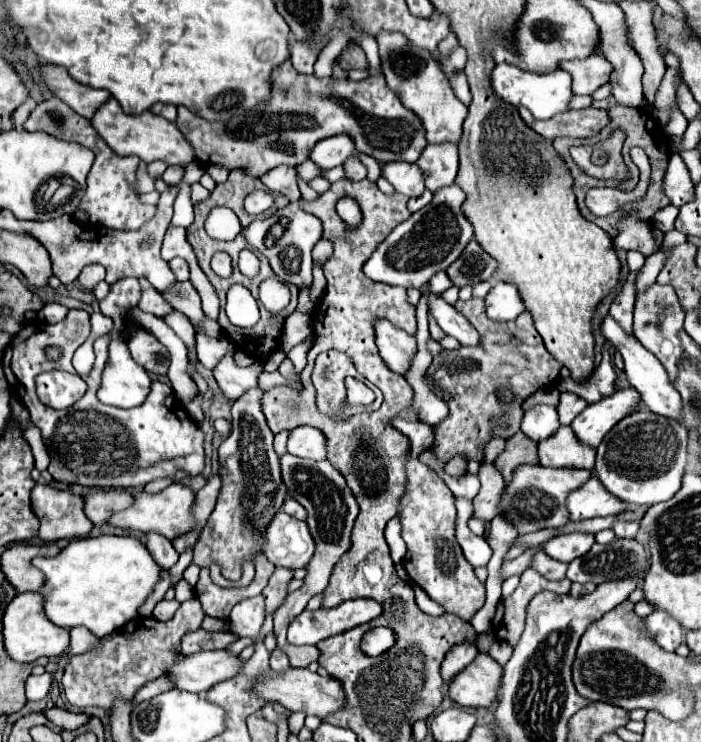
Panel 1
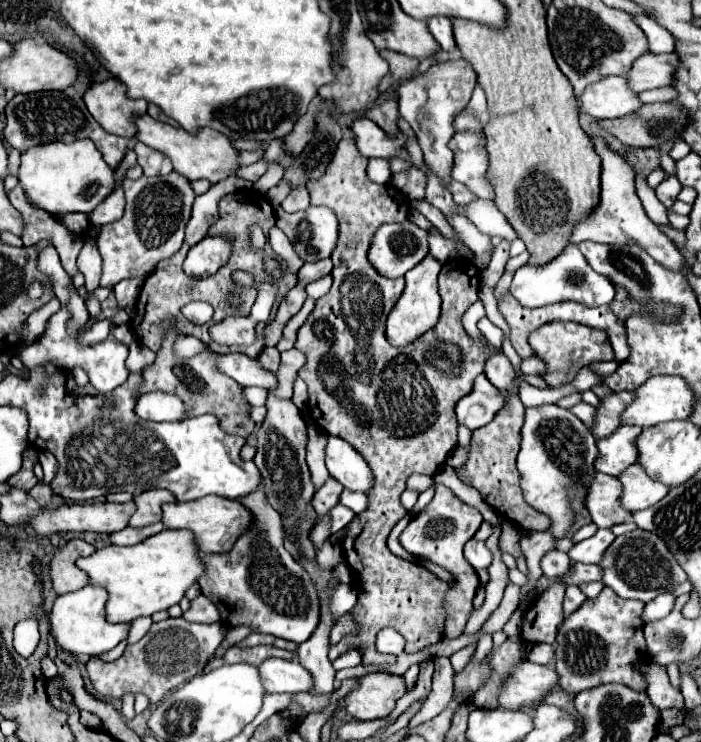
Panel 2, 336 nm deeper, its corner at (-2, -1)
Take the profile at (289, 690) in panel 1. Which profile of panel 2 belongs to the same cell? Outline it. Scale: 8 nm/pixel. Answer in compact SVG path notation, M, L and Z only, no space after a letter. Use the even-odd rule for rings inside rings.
M376 672L362 676L360 686L352 690L344 702L354 720L376 720L386 718L406 692L404 676Z

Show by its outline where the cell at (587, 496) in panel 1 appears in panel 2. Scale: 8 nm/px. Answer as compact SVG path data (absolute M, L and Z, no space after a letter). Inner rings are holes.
M640 464L630 466L618 478L620 478L622 486L624 486L622 506L626 510L630 510L630 512L644 510L644 508L660 502L670 490L668 484L662 484L660 480L650 478Z

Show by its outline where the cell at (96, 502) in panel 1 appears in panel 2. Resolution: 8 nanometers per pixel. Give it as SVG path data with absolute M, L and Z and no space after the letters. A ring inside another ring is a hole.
M148 490L148 492L142 492L134 498L136 502L136 514L132 516L130 520L130 526L150 526L150 524L156 524L160 522L162 518L162 504L166 502L176 502L176 496L172 496L172 492L168 490Z

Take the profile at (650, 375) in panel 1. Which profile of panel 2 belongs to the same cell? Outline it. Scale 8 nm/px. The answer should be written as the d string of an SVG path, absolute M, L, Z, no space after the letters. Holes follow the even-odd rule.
M568 244L548 264L526 264L518 268L514 274L510 292L526 308L540 308L540 306L556 304L556 302L578 302L582 306L604 306L614 300L612 282L606 276L592 270L584 254L574 244Z

